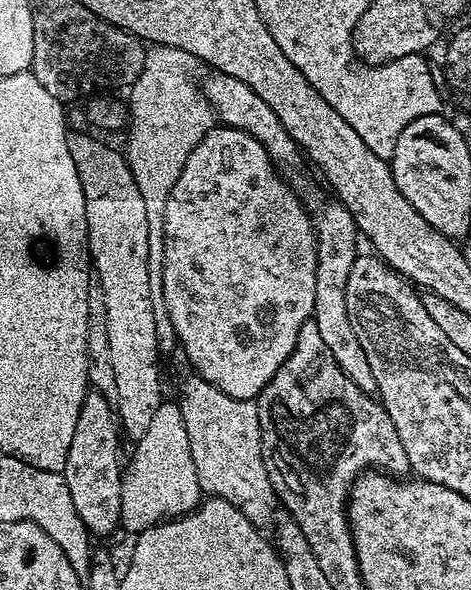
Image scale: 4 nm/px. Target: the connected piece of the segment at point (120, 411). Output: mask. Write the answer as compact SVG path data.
M71 134L67 137L69 154L73 154L73 166L77 166L77 174L81 178L81 190L85 194L85 218L87 219L87 247L94 270L101 278L101 289L105 292L106 313L108 315L108 334L110 357L112 359L114 377L117 378L117 419L122 431L131 439L131 442L138 442L149 427L149 421L153 414L157 414L157 406L164 399L163 392L159 389L159 332L155 329L157 315L154 312L153 302L150 301L149 282L149 222L145 222L145 201L141 199L141 190L137 190L137 182L131 173L131 167L127 164L127 157L122 151L114 152L107 144L94 140L91 134Z

